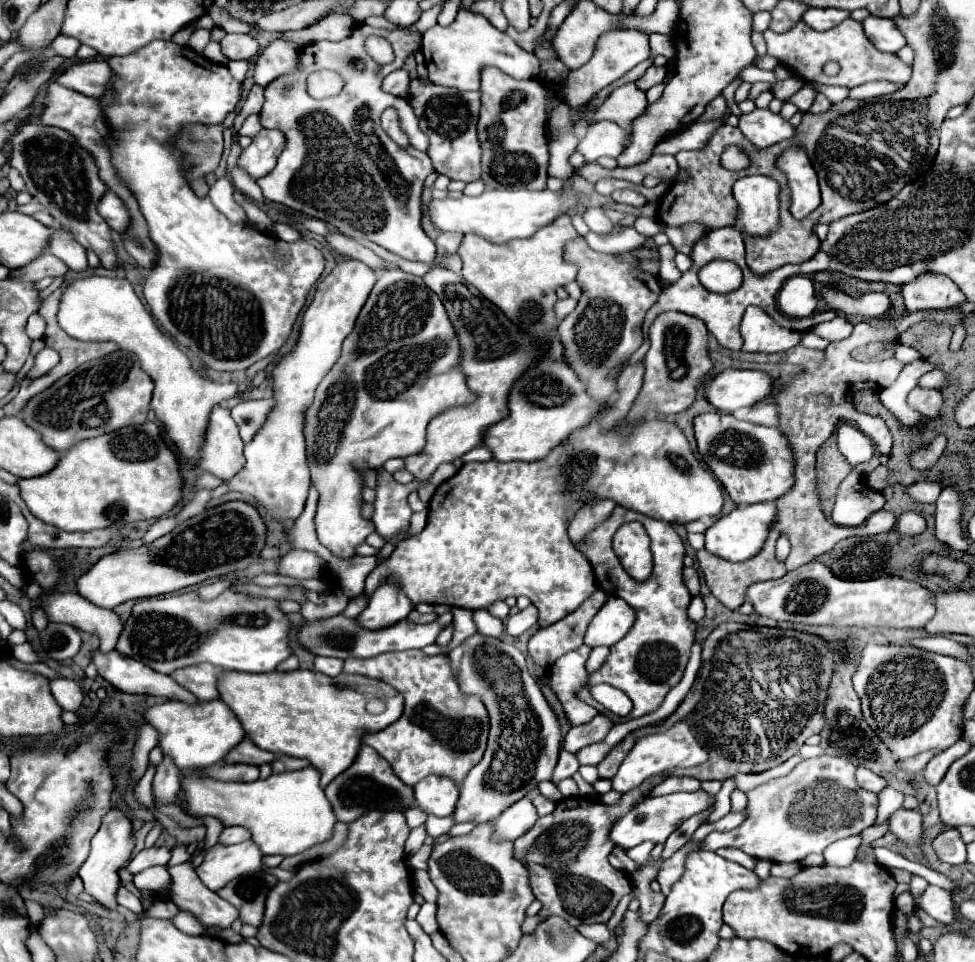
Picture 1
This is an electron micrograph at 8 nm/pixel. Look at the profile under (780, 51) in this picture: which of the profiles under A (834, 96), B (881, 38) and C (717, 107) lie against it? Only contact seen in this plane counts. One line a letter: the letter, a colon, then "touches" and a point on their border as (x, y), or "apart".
A: touches (835, 85)
B: touches (872, 43)
C: apart

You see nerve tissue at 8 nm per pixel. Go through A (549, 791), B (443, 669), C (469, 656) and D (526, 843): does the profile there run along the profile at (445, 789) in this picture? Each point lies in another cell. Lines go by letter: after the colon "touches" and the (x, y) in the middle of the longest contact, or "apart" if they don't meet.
A: apart
B: touches (437, 775)
C: touches (457, 799)
D: apart

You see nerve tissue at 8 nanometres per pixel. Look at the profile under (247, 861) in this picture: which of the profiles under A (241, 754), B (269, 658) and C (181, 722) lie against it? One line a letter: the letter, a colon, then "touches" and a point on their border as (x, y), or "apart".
A: apart
B: apart
C: apart

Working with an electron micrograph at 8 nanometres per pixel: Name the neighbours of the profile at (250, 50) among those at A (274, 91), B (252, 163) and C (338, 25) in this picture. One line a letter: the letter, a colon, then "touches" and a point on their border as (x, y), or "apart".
A: apart
B: apart
C: apart

